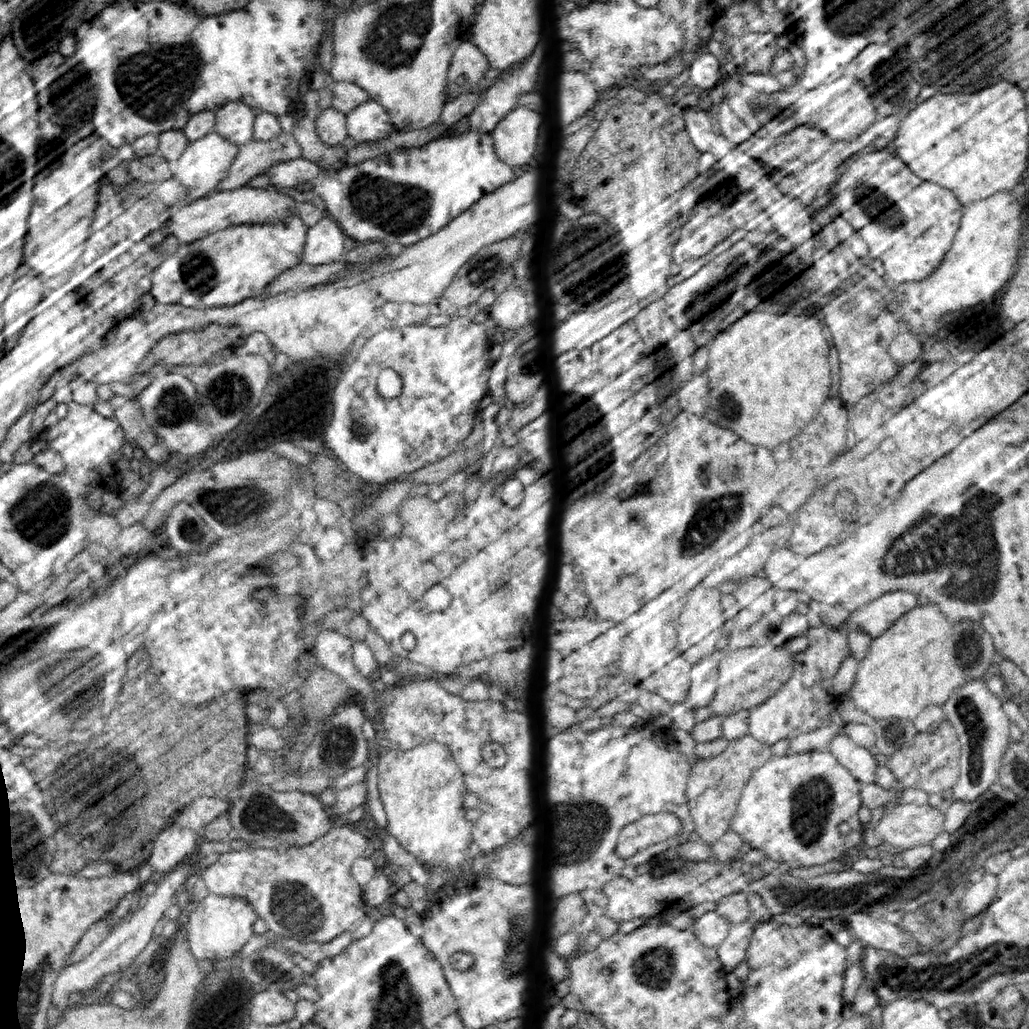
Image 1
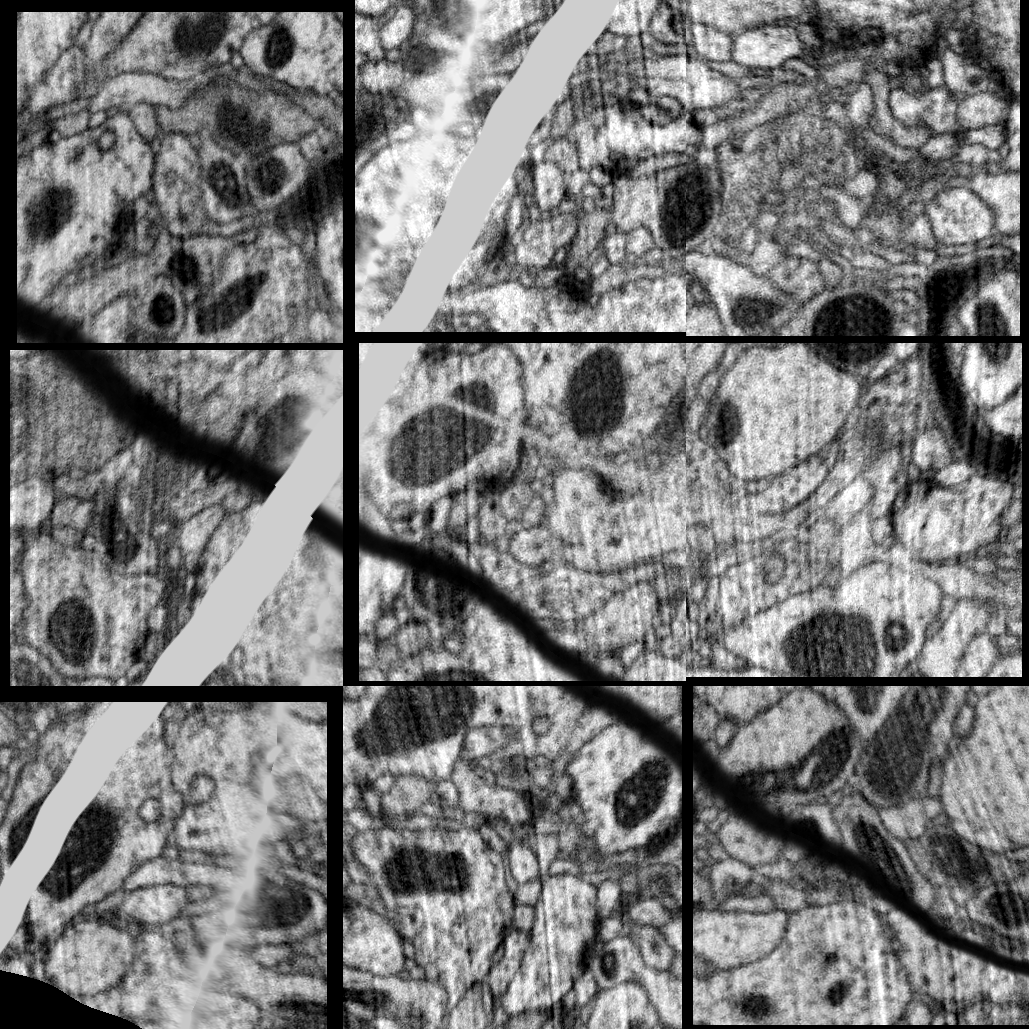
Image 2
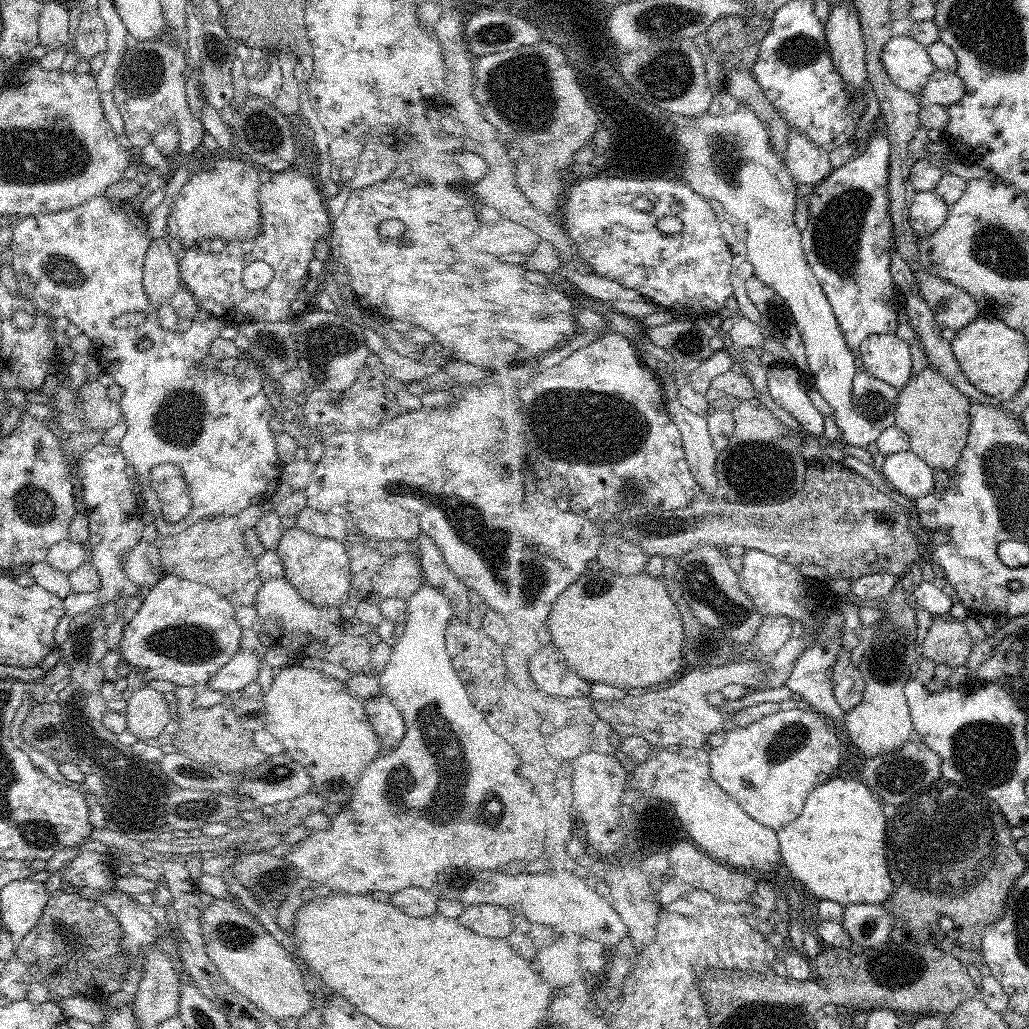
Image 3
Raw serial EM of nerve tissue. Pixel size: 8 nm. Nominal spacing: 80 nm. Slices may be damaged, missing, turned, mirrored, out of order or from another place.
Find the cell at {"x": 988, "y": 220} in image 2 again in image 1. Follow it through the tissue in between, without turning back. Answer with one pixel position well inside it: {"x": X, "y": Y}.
{"x": 791, "y": 151}

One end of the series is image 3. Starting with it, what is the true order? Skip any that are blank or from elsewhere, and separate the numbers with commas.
3, 1, 2

